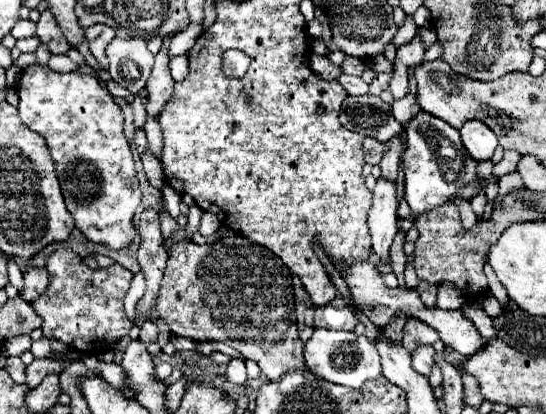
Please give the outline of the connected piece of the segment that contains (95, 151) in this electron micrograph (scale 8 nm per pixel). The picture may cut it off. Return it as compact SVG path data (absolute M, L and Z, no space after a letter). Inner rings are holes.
M37 63L23 69L17 93L21 121L47 141L75 227L91 243L115 251L129 247L137 237L133 215L141 201L141 189L131 145L123 135L121 107L101 87L95 75L55 73Z

